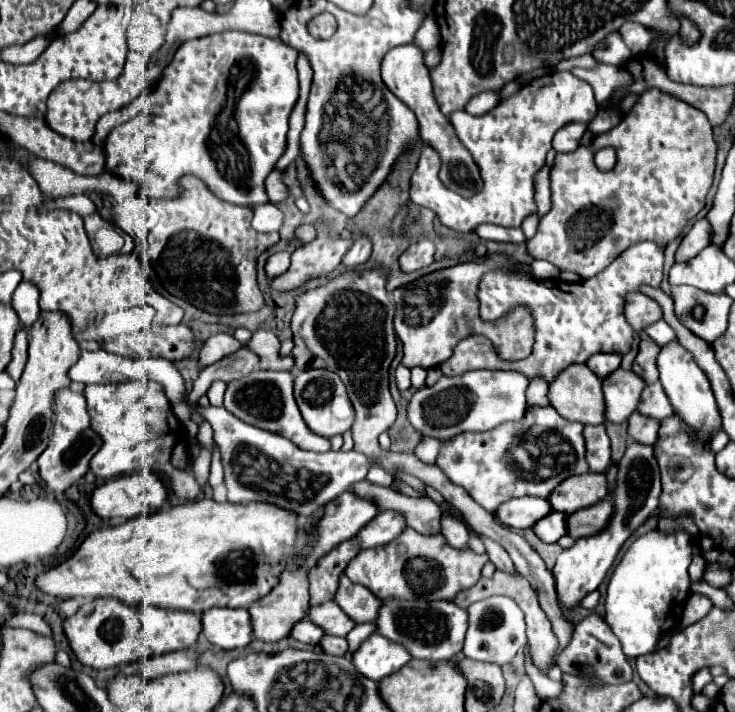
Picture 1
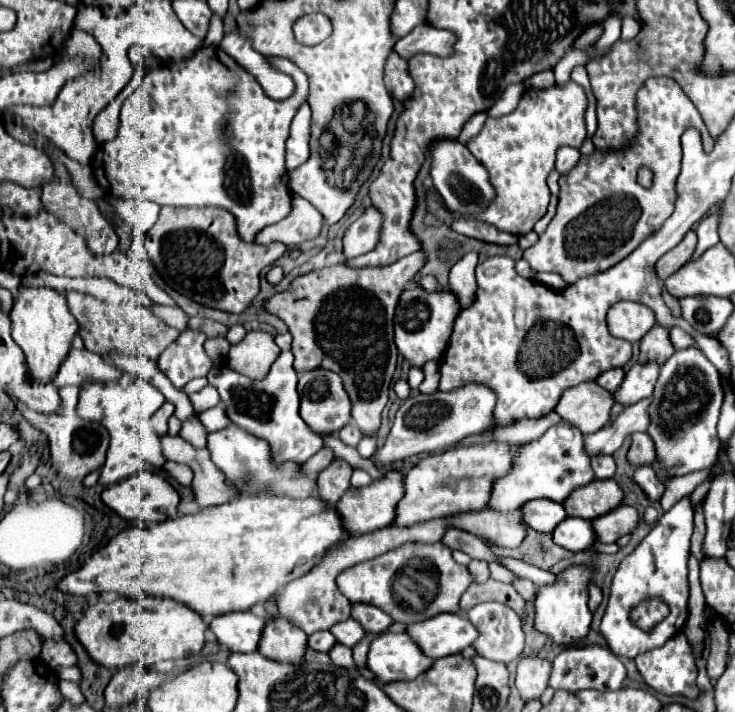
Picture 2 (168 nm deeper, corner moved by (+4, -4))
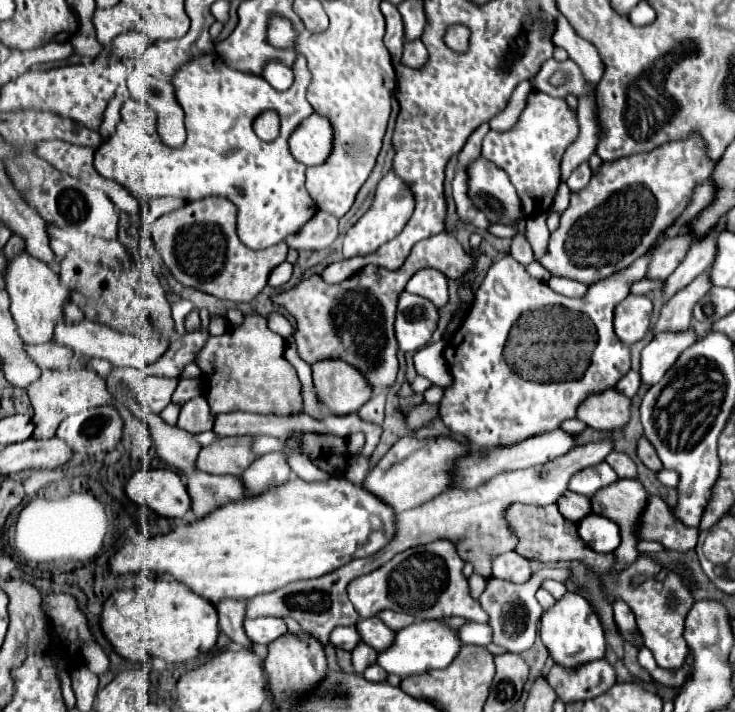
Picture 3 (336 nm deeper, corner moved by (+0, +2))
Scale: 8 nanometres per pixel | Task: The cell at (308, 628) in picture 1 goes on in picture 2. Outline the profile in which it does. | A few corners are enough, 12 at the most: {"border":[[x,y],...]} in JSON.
{"border":[[331,632],[311,634],[309,648],[329,652],[337,640]]}

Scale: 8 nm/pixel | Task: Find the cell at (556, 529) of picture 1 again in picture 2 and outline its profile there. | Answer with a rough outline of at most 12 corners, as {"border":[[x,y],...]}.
{"border":[[565,518],[553,530],[557,546],[587,550],[597,540],[591,522]]}

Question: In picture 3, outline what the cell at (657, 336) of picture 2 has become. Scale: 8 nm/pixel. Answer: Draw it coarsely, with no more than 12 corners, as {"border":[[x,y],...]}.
{"border":[[707,268],[663,306],[655,334],[689,328],[693,306],[713,286]]}

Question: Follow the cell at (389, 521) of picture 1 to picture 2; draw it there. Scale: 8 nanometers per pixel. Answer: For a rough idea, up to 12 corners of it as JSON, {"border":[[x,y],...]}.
{"border":[[511,444],[419,460],[391,526],[485,508]]}

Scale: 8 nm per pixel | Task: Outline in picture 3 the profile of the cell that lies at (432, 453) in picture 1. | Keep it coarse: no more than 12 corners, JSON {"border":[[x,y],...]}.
{"border":[[579,419],[563,421],[560,428],[569,434],[583,432],[587,426]]}

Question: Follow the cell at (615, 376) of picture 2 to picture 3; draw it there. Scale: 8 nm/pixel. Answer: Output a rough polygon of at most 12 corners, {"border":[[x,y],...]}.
{"border":[[629,370],[617,390],[633,398],[641,386],[639,372]]}

